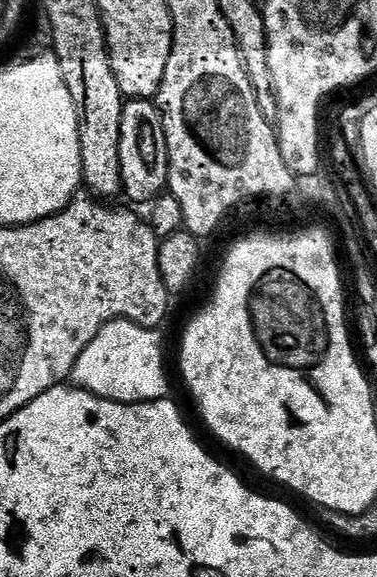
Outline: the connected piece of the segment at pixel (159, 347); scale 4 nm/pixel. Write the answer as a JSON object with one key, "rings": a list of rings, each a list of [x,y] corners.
{"rings":[[[111,321],[81,351],[70,380],[78,388],[110,401],[135,405],[138,401],[162,401],[167,393],[167,365],[163,362],[163,341],[154,329],[132,321]]]}

